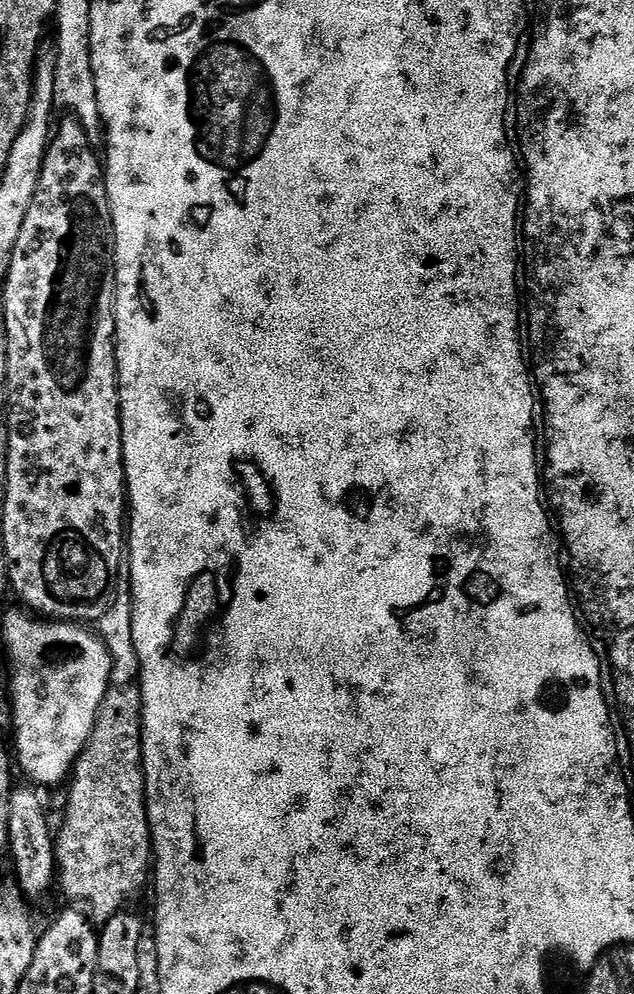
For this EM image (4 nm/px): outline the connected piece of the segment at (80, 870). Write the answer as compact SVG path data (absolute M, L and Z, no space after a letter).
M135 683L130 685L118 685L109 687L106 698L100 707L100 713L94 726L94 734L86 742L82 754L77 758L72 769L68 788L68 805L64 808L64 825L59 825L58 835L56 836L56 866L58 869L58 884L69 896L69 901L83 906L90 913L91 919L96 922L103 922L114 918L114 914L125 911L128 904L144 887L149 887L150 873L154 868L154 857L152 854L152 835L148 825L148 803L144 793L144 751L142 750L142 694Z

